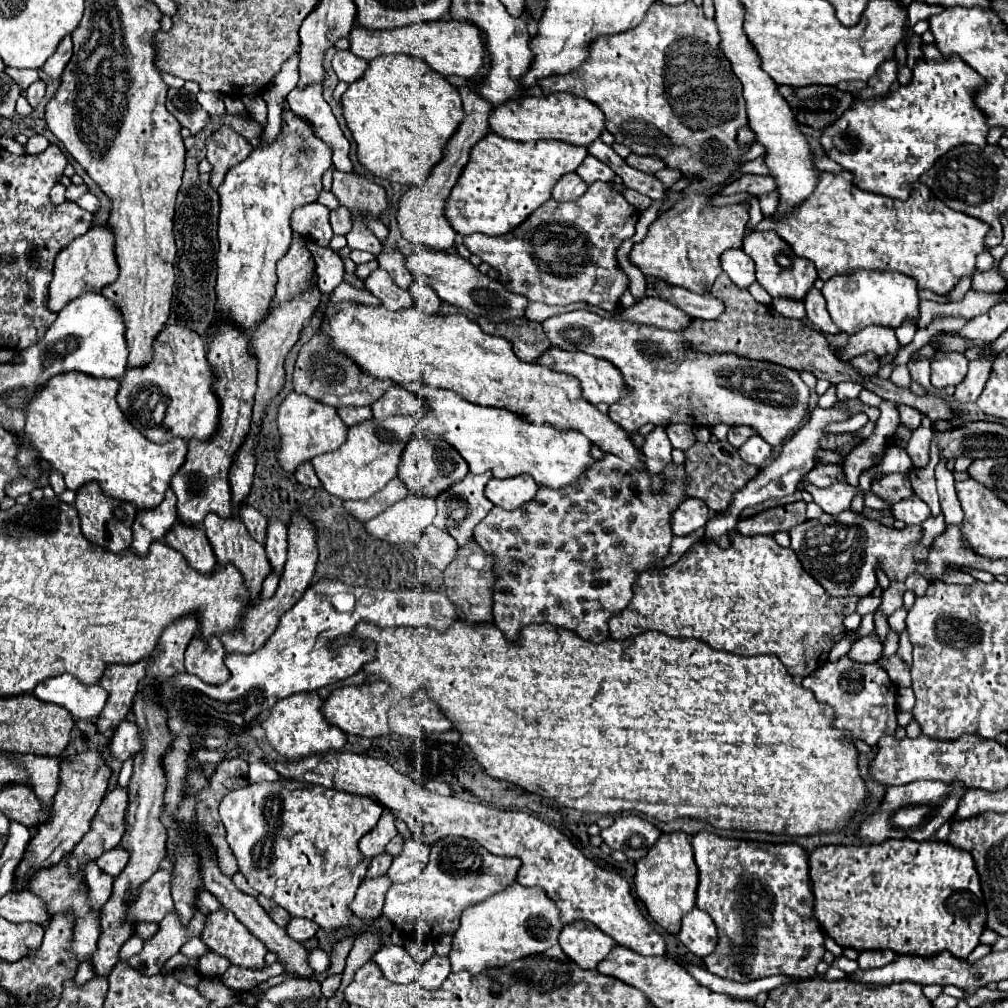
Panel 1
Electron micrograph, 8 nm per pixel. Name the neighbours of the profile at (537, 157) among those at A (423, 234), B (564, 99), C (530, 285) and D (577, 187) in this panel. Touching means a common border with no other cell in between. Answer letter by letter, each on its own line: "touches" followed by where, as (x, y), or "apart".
A: touches (456, 183)
B: touches (537, 140)
C: touches (509, 230)
D: touches (559, 180)

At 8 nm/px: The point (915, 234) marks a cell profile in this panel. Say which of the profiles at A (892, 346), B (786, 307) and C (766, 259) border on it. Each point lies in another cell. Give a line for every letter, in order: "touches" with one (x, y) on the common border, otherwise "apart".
A: apart
B: apart
C: touches (791, 247)

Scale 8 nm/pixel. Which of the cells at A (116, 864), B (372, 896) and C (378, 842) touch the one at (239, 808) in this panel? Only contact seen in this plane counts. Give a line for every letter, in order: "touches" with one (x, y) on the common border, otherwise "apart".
A: apart
B: touches (353, 898)
C: touches (364, 835)

